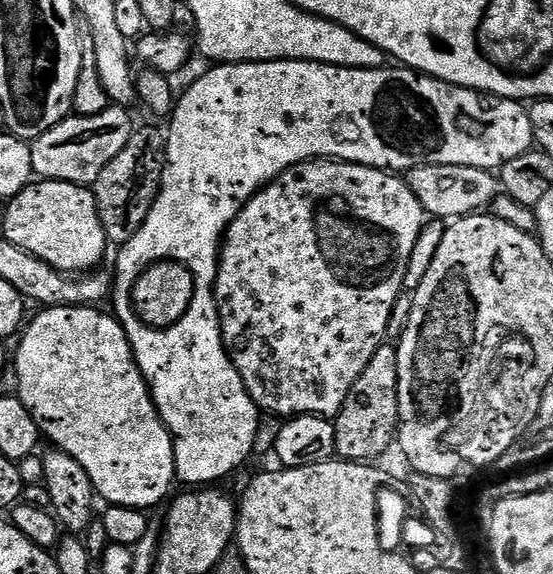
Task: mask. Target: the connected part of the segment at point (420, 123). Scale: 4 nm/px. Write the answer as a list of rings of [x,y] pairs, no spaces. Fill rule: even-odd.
[[[234,62],[232,64],[213,64],[208,67],[210,70],[206,72],[202,78],[197,78],[189,87],[185,90],[185,95],[178,97],[176,99],[176,106],[173,110],[172,117],[168,119],[167,125],[169,125],[169,130],[167,129],[167,137],[165,140],[165,171],[161,177],[161,191],[157,194],[157,199],[155,204],[151,208],[151,212],[147,212],[147,220],[143,220],[143,228],[139,228],[139,232],[135,232],[135,236],[131,236],[131,240],[127,240],[125,245],[120,247],[116,251],[117,253],[117,278],[115,274],[115,281],[111,286],[111,308],[119,308],[118,314],[115,316],[123,316],[123,320],[120,322],[123,329],[125,329],[125,335],[127,340],[133,345],[133,355],[135,360],[139,364],[141,369],[141,374],[145,377],[145,381],[149,384],[149,391],[153,397],[153,403],[155,408],[159,412],[159,416],[164,420],[165,426],[169,429],[169,434],[173,437],[173,459],[175,460],[175,468],[177,473],[175,475],[176,481],[178,483],[186,482],[186,487],[189,488],[201,488],[206,484],[217,484],[220,478],[225,478],[228,474],[233,474],[245,461],[249,458],[249,453],[253,450],[253,445],[257,442],[257,414],[259,415],[259,408],[253,402],[253,397],[247,392],[247,388],[243,384],[243,380],[239,376],[239,372],[235,368],[235,364],[229,359],[229,351],[225,349],[225,341],[221,339],[221,318],[217,314],[217,298],[213,294],[213,285],[217,283],[217,259],[219,257],[219,251],[221,249],[221,243],[225,237],[225,229],[231,224],[231,220],[235,220],[235,216],[249,203],[250,198],[253,197],[257,191],[262,190],[264,186],[269,185],[269,183],[274,182],[277,177],[281,175],[285,170],[291,169],[292,166],[298,166],[300,162],[311,162],[314,160],[336,160],[338,162],[354,162],[360,166],[374,166],[377,170],[388,170],[390,172],[408,172],[411,168],[416,166],[426,166],[427,164],[467,164],[471,168],[483,168],[484,170],[496,171],[498,168],[507,164],[508,161],[515,160],[516,157],[523,156],[529,150],[534,149],[535,143],[533,140],[533,129],[531,128],[531,120],[529,119],[528,109],[520,101],[514,100],[512,98],[499,98],[496,96],[486,96],[484,93],[470,90],[464,86],[452,86],[450,82],[444,82],[442,78],[432,78],[429,74],[423,74],[416,70],[411,70],[408,68],[396,68],[397,70],[389,70],[390,68],[382,68],[380,70],[352,70],[351,68],[339,68],[338,66],[332,66],[331,64],[319,64],[318,62]],[[159,256],[175,256],[175,262],[179,262],[183,268],[191,268],[193,272],[193,278],[195,280],[201,280],[201,282],[207,282],[203,284],[201,288],[195,290],[195,304],[191,306],[191,310],[187,312],[187,316],[169,332],[153,332],[153,330],[147,330],[145,326],[141,326],[139,322],[133,322],[131,320],[131,310],[127,310],[127,298],[125,298],[125,292],[129,290],[131,286],[131,280],[139,274],[139,268],[143,268],[147,262],[151,262],[153,258],[159,258]]]

